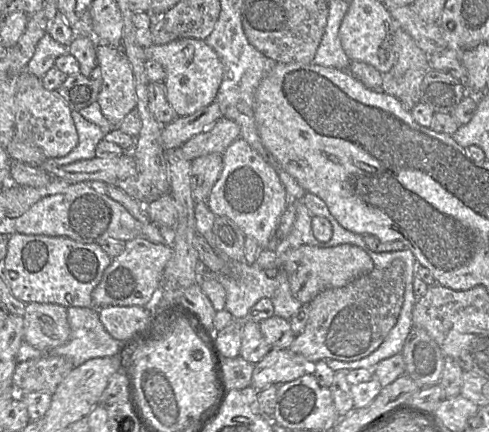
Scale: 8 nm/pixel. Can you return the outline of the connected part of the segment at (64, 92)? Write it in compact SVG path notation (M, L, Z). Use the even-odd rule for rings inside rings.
M81 73L68 76L57 92L75 111L80 111L95 102L99 93L93 89L90 79Z

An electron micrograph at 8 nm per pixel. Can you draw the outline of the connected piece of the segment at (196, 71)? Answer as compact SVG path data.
M191 38L180 39L168 44L143 47L143 51L144 60L157 62L164 68L166 76L163 83L166 89L166 97L178 117L192 115L215 102L217 92L223 79L224 66L214 49L207 45L204 40Z

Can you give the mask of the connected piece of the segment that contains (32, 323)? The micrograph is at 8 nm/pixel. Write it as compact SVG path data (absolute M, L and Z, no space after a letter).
M31 302L25 306L24 341L47 353L70 338L67 308L53 303Z

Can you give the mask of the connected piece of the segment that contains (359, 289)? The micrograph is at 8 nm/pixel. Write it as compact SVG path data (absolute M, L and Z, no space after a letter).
M395 260L393 264L388 268L384 269L374 268L371 272L356 278L346 286L340 288L326 289L320 292L318 295L316 295L315 298L309 303L309 318L303 333L296 336L296 338L288 347L288 349L295 354L302 355L307 360L313 363L325 359L334 359L339 361L360 360L370 355L373 351L375 351L387 337L387 335L389 334L389 332L391 331L391 329L394 327L398 320L403 305L403 300L404 300L404 263L401 260Z

